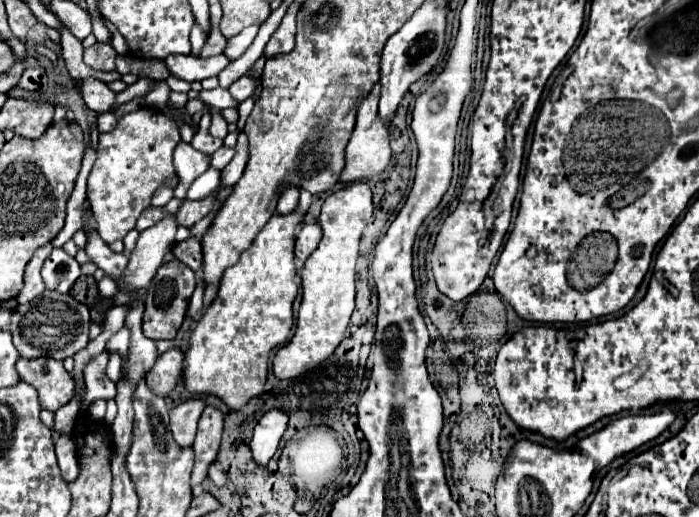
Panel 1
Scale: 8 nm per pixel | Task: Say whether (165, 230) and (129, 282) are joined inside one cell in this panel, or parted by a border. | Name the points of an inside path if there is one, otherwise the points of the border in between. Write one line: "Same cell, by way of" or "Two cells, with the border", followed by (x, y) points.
Same cell, by way of (153, 260)

